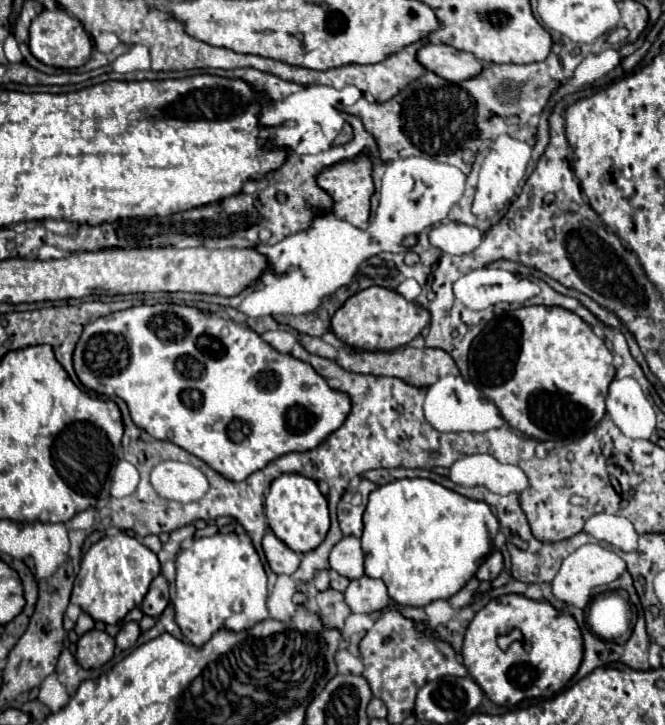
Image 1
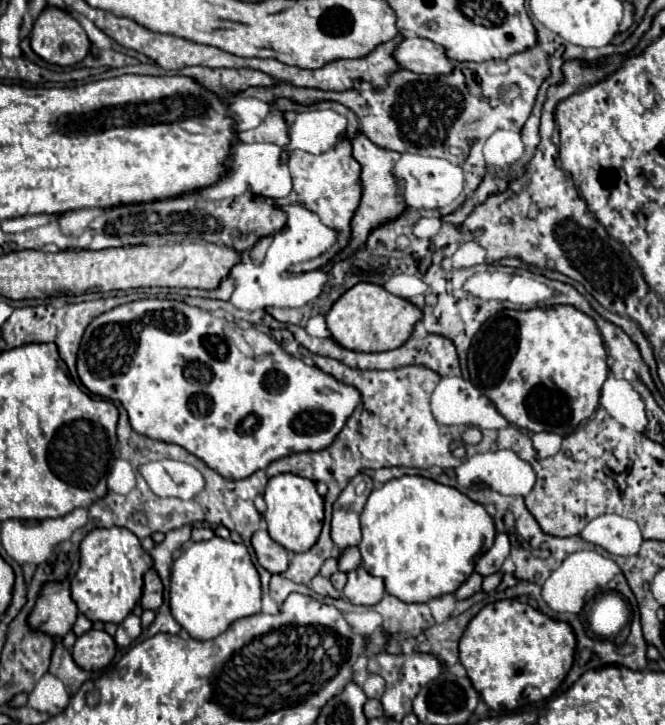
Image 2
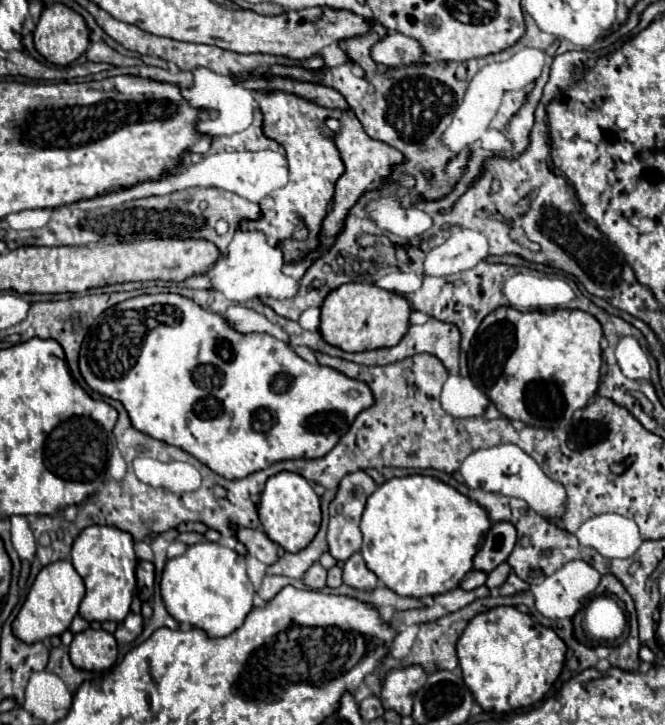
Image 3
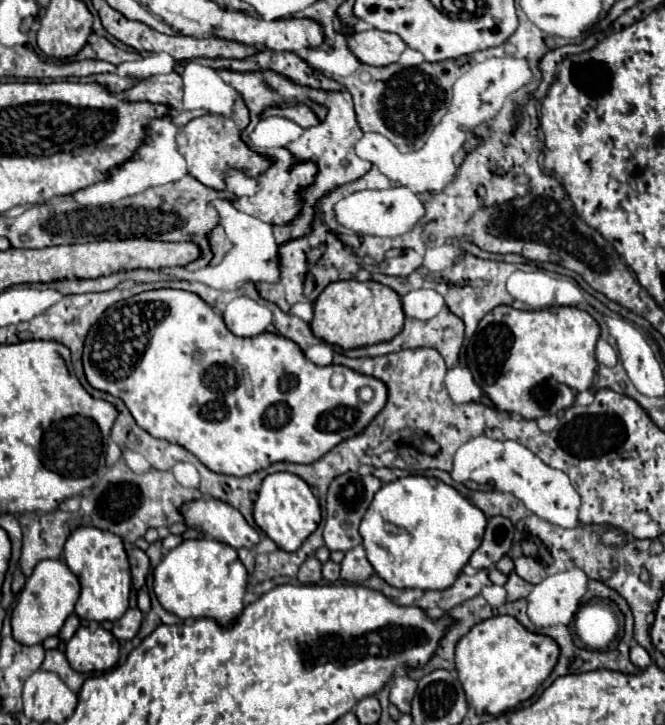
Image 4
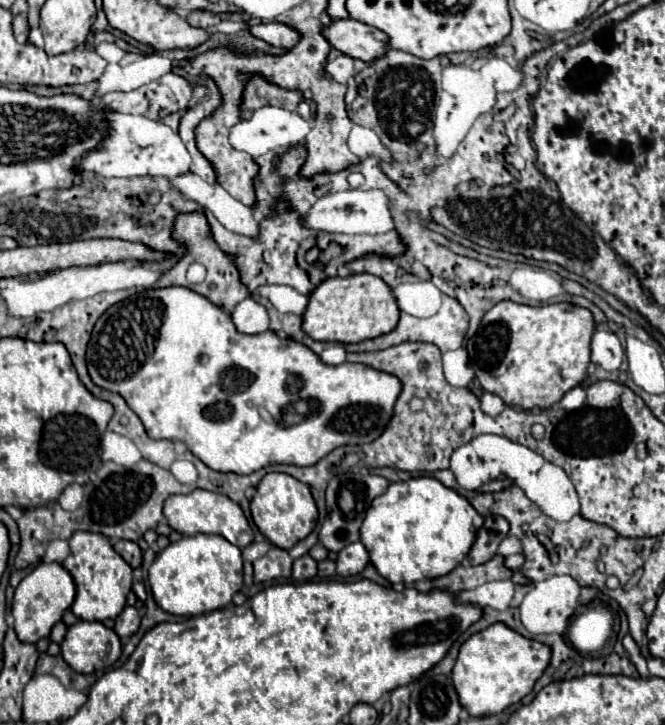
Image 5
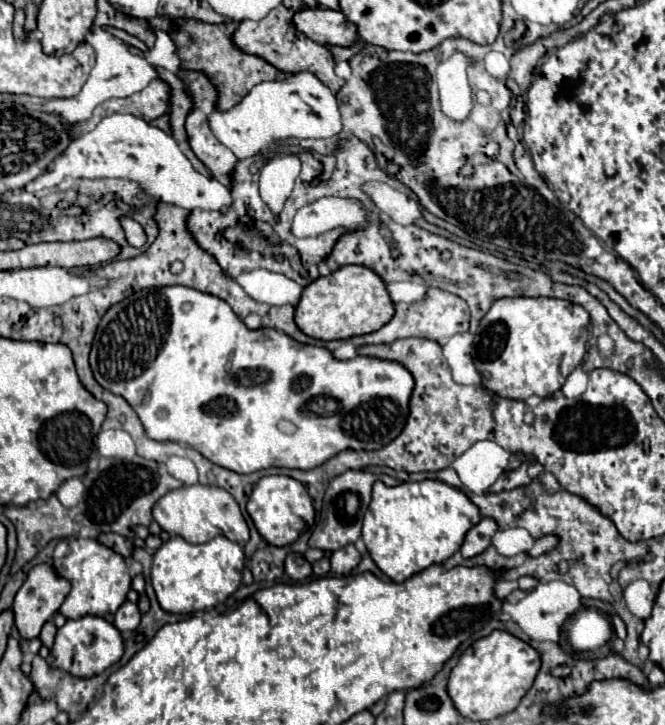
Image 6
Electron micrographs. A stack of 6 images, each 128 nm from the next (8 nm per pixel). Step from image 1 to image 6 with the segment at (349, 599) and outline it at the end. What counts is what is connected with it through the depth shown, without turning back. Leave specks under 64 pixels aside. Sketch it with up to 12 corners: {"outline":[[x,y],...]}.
{"outline":[[354,544],[336,550],[330,558],[336,576],[350,574],[360,552]]}

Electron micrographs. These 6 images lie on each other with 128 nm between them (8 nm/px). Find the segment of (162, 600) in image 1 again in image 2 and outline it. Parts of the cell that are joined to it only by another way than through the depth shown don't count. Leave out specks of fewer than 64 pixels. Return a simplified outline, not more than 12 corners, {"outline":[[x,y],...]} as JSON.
{"outline":[[156,570],[144,576],[142,608],[158,610],[162,582]]}

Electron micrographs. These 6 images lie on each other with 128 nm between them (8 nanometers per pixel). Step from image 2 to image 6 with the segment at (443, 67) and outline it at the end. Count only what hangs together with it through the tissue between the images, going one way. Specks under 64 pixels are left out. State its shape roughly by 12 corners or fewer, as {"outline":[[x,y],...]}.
{"outline":[[302,10],[294,26],[318,44],[350,48],[356,26],[336,10]]}

